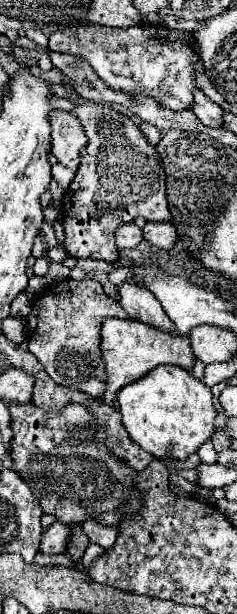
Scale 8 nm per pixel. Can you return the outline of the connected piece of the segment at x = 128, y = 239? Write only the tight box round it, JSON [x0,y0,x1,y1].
[114,222,142,248]

